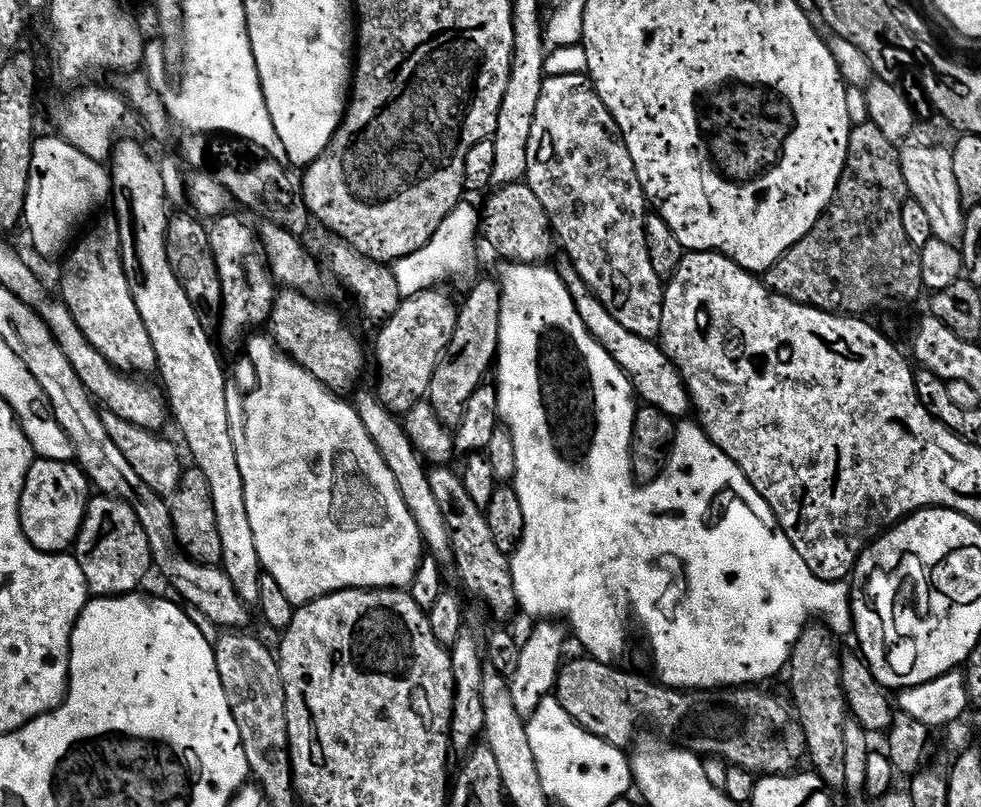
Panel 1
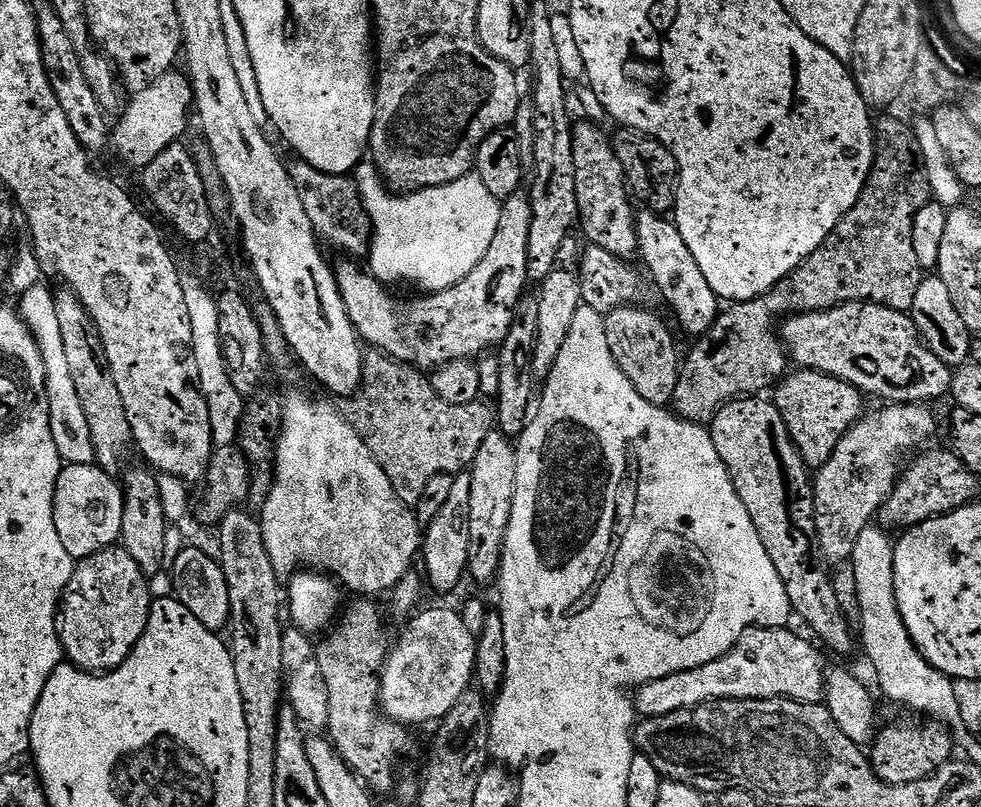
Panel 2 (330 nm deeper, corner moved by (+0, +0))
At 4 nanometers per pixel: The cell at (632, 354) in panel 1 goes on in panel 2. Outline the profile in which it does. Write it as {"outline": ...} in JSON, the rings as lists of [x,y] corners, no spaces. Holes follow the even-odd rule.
{"outline":[[[749,394],[721,405],[710,425],[714,450],[718,450],[718,458],[722,458],[730,474],[734,490],[738,490],[738,498],[742,498],[742,506],[746,506],[750,522],[754,522],[754,530],[758,530],[758,538],[762,538],[762,546],[766,546],[766,554],[770,554],[770,562],[774,562],[774,570],[778,570],[782,586],[786,586],[793,613],[797,617],[801,616],[812,627],[813,637],[820,636],[819,643],[825,649],[828,647],[836,652],[848,652],[852,648],[852,636],[848,633],[850,621],[844,615],[842,606],[838,606],[838,598],[834,598],[832,578],[817,547],[813,477],[800,456],[799,448],[788,433],[782,414],[771,399],[764,399],[768,398],[757,398]]]}

